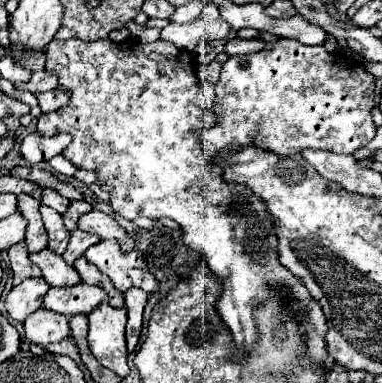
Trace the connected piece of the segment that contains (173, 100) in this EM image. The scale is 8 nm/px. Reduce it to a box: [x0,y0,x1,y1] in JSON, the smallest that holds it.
[37,39,326,363]

